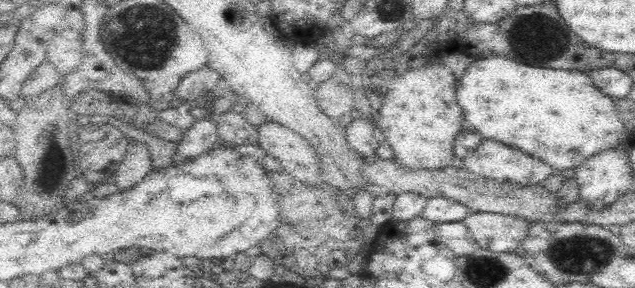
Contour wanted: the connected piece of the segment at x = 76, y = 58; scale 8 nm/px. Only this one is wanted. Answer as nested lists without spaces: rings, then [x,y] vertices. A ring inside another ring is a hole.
[[[66,29],[51,38],[46,48],[46,60],[55,70],[67,76],[80,66],[83,58],[81,30]]]

